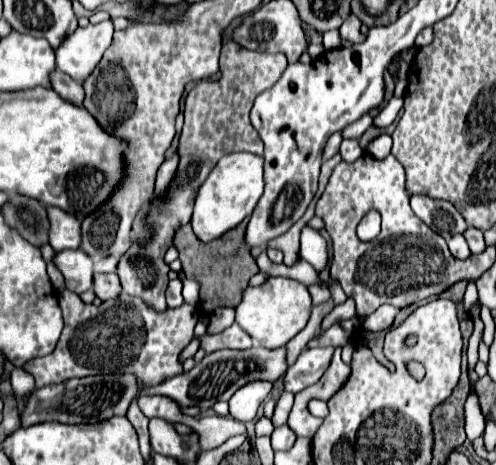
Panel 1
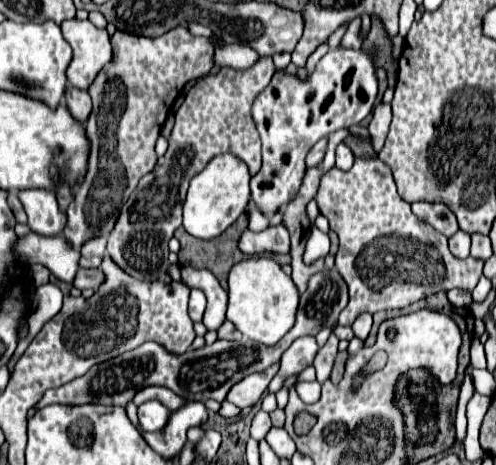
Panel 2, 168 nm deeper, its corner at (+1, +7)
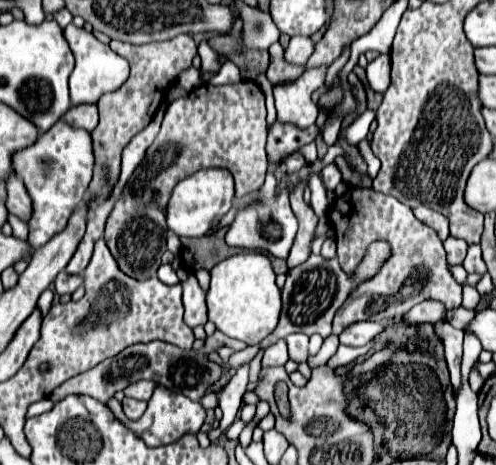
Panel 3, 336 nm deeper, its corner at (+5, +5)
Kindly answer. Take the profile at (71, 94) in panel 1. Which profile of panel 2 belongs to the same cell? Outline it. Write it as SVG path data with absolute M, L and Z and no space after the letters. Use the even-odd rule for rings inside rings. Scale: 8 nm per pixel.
M67 85L65 103L75 119L87 121L87 117L91 113L91 97L87 91L81 91L81 89L75 89L73 85Z

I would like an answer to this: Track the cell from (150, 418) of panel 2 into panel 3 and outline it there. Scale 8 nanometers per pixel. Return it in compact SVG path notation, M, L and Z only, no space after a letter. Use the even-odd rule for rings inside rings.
M125 397L125 399L121 401L121 405L123 405L123 413L125 413L127 419L131 419L131 421L139 419L139 417L143 415L143 411L147 409L147 403L145 403L145 401L135 401L135 399L129 399L129 397Z

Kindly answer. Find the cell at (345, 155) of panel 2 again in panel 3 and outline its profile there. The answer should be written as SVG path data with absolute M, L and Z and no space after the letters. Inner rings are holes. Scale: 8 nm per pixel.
M331 163L327 165L323 171L321 171L321 179L323 179L323 185L327 191L335 191L335 187L341 183L341 173L339 169Z

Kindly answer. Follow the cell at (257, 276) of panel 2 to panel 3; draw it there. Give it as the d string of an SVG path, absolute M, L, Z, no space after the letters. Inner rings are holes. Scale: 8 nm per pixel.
M239 253L223 259L211 271L207 289L207 315L219 331L225 335L245 341L247 345L259 345L279 321L281 313L281 291L275 285L275 273L269 259L259 253Z

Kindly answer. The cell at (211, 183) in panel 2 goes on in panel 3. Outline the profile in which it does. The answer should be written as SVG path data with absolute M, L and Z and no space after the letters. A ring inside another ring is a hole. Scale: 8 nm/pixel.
M201 169L175 185L167 203L167 227L179 237L203 237L231 209L233 177L225 169Z

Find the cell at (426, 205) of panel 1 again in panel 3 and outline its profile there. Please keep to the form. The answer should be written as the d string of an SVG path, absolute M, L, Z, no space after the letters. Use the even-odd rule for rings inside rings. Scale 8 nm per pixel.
M419 207L419 209L415 209L415 217L419 217L421 223L435 229L441 241L445 241L449 237L449 221L443 215L439 215L437 211L431 211L427 207Z

